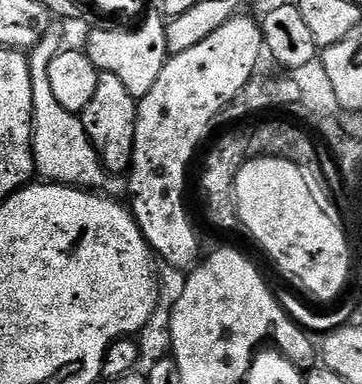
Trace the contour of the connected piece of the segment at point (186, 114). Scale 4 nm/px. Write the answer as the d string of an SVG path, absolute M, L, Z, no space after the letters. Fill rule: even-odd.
M238 16L227 20L223 28L215 28L211 36L207 36L207 40L199 40L195 48L187 48L187 52L179 52L166 58L163 72L159 72L159 80L155 80L151 92L147 92L147 96L140 98L137 103L133 164L127 171L127 202L154 255L164 265L166 262L182 272L196 266L202 253L197 230L189 219L188 208L185 207L185 177L189 174L189 165L192 164L197 149L198 154L202 149L201 141L204 140L213 118L214 122L220 119L221 109L231 100L235 100L235 96L239 96L247 80L255 77L261 54L263 58L258 19L245 17Z

